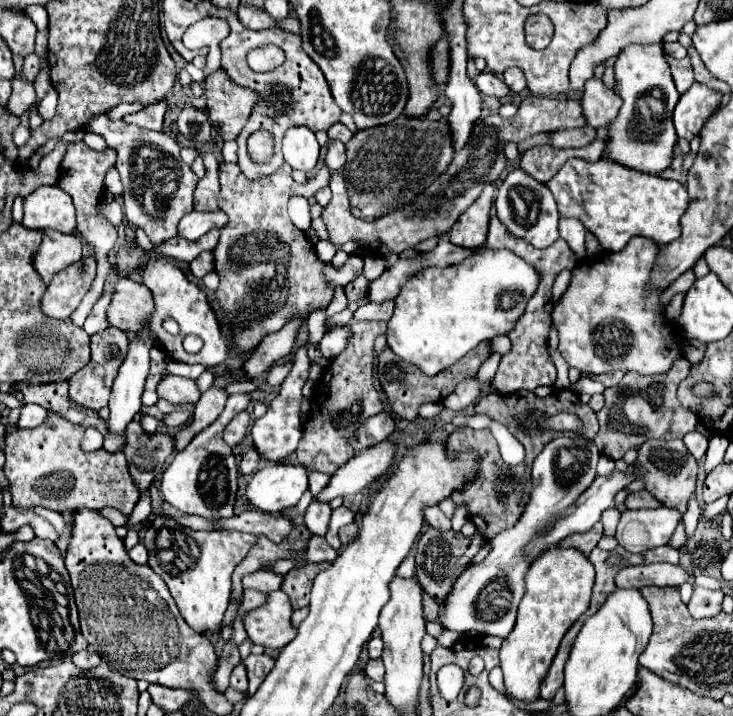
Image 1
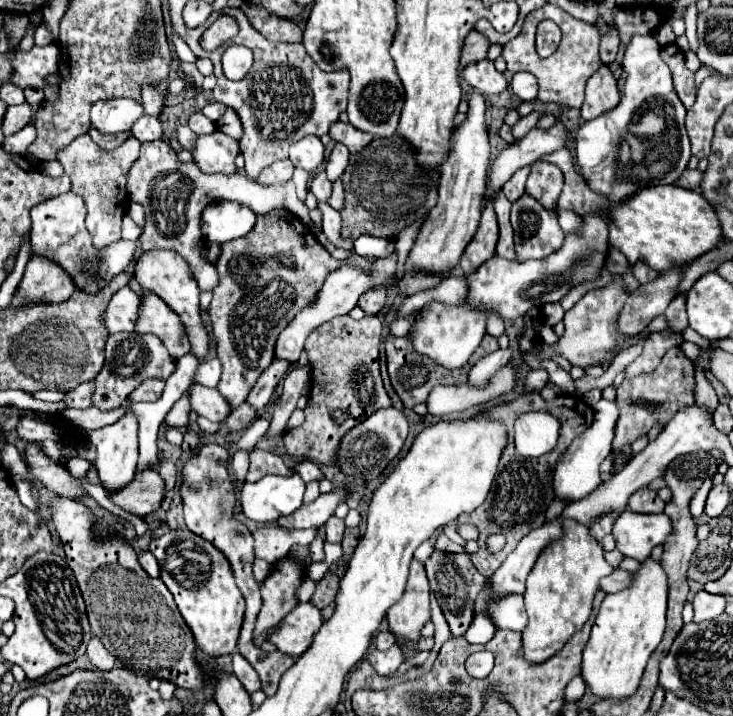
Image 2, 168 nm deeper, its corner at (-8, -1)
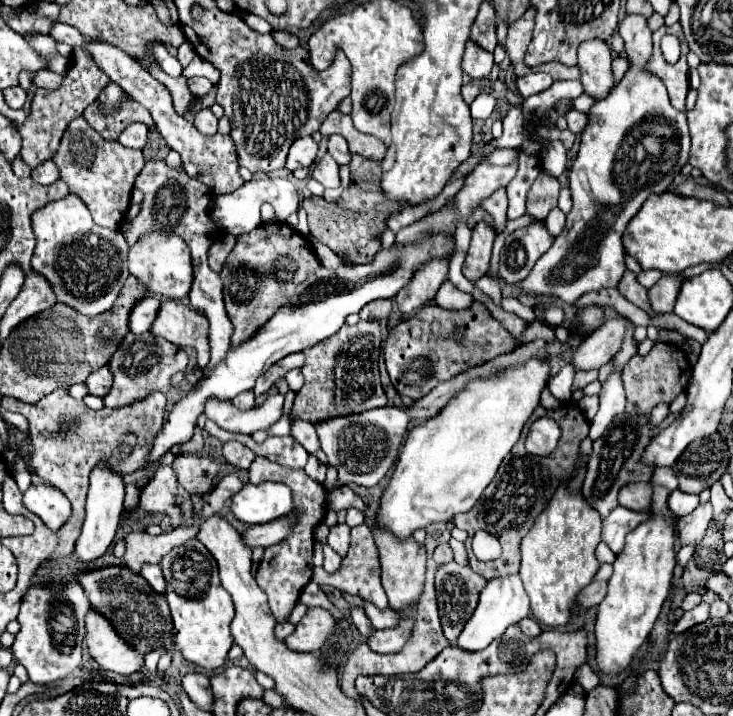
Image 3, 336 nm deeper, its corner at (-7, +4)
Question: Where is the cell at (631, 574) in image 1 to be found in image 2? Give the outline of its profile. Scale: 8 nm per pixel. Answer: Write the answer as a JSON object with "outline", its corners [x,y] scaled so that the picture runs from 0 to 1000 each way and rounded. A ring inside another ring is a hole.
{"outline":[[[839,795],[834,803],[828,803],[817,811],[817,823],[823,828],[842,828],[842,825],[853,823],[855,817],[861,817],[861,800],[850,797],[850,795]]]}

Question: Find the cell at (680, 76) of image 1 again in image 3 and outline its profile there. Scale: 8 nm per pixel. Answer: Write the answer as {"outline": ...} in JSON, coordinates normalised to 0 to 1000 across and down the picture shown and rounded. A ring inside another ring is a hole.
{"outline":[[[920,34],[914,39],[903,36],[900,42],[892,45],[892,78],[887,84],[887,101],[892,101],[895,106],[903,109],[903,115],[909,117],[911,123],[911,134],[914,134],[914,142],[922,154],[936,154],[936,128],[939,128],[939,89],[936,89],[936,75],[939,75],[939,61],[936,61],[936,53],[933,53],[933,45],[930,45],[930,36],[928,34]],[[906,47],[920,47],[925,50],[928,56],[928,64],[930,64],[930,75],[928,75],[928,84],[922,89],[911,89],[900,73],[900,53]]]}

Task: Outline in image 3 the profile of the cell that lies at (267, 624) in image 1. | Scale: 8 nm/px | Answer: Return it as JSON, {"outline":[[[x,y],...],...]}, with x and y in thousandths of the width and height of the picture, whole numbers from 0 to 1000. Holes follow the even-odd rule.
{"outline":[[[420,849],[417,860],[404,872],[404,880],[387,897],[390,897],[390,902],[396,908],[404,908],[404,911],[437,911],[447,899],[447,888],[453,885],[456,872],[458,869],[456,869],[456,863],[453,863],[453,858],[447,852],[442,852],[442,849]]]}

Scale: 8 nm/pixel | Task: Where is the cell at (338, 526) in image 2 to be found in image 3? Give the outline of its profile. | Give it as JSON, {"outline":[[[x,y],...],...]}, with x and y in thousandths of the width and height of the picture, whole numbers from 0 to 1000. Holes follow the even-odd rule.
{"outline":[[[458,732],[450,737],[447,746],[447,760],[464,774],[472,777],[475,771],[475,760],[477,760],[477,737],[472,732]]]}

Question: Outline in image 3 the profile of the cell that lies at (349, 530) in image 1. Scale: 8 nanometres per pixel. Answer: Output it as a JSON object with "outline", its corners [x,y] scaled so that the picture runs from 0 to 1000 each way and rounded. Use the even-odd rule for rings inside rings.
{"outline":[[[491,732],[491,735],[483,735],[480,737],[480,757],[477,757],[477,768],[475,768],[475,777],[467,779],[467,791],[458,802],[447,802],[441,792],[428,792],[426,810],[437,818],[453,818],[453,821],[461,821],[464,827],[475,827],[475,830],[488,830],[494,832],[497,838],[508,841],[513,849],[518,852],[527,852],[529,849],[529,838],[527,838],[527,830],[524,830],[524,821],[518,816],[518,802],[513,802],[513,793],[518,791],[518,785],[513,782],[513,763],[510,763],[510,749],[508,749],[508,740],[499,735],[499,732]]]}

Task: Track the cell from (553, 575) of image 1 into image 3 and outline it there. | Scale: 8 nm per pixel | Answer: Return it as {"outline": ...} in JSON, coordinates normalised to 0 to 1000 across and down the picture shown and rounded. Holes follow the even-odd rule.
{"outline":[[[767,673],[742,715],[731,723],[723,743],[712,751],[709,804],[723,835],[726,860],[737,872],[759,877],[778,869],[786,832],[810,810],[819,793],[813,779],[819,743],[819,718],[794,696],[794,690],[778,690]]]}

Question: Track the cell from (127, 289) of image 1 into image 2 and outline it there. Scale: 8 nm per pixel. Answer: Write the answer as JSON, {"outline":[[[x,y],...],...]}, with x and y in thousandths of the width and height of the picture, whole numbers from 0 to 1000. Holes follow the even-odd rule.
{"outline":[[[198,412],[195,426],[190,429],[190,448],[184,454],[184,462],[198,468],[214,468],[222,482],[231,487],[233,499],[247,499],[258,493],[258,473],[250,451],[244,448],[241,437],[228,432],[228,423],[222,423],[211,412]]]}

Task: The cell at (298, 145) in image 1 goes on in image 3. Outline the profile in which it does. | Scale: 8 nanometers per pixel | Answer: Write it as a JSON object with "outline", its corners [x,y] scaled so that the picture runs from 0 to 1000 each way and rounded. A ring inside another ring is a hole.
{"outline":[[[415,190],[415,193],[407,193],[398,204],[396,204],[396,212],[393,212],[393,223],[390,223],[390,237],[401,240],[404,235],[409,232],[426,232],[426,226],[431,223],[431,215],[434,215],[434,201],[428,198],[426,190]]]}

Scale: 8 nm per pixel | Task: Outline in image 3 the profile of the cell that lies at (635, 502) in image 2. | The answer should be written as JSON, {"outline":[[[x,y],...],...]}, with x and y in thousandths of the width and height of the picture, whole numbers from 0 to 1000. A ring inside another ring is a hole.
{"outline":[[[862,673],[846,684],[843,701],[868,715],[887,715],[889,707],[889,676],[887,673]]]}

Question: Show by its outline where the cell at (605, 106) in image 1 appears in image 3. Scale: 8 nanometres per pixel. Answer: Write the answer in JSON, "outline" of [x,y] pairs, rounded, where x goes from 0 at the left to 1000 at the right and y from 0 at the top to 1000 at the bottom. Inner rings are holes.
{"outline":[[[799,56],[789,64],[789,92],[794,98],[797,128],[813,140],[829,134],[838,120],[835,70],[821,56]]]}

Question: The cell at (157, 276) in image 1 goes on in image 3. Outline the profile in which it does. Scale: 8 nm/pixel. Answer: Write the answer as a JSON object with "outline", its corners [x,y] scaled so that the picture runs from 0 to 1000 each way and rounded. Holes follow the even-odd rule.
{"outline":[[[218,324],[196,327],[177,346],[175,377],[180,385],[186,385],[186,391],[191,397],[196,397],[202,402],[202,408],[210,408],[210,411],[216,411],[221,416],[232,416],[232,419],[256,416],[259,397],[265,391],[259,349],[254,344],[254,338],[237,327],[218,327]]]}

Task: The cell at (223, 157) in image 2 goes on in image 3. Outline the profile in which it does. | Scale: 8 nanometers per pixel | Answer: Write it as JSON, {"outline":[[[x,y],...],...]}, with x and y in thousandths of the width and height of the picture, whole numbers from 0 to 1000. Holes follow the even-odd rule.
{"outline":[[[74,31],[71,34],[68,50],[76,59],[90,59],[95,64],[109,64],[109,61],[117,64],[117,70],[126,75],[131,89],[150,106],[150,112],[164,117],[166,123],[172,123],[177,137],[183,137],[188,145],[194,145],[207,159],[210,173],[213,173],[216,184],[221,187],[221,193],[226,196],[226,201],[235,209],[246,212],[248,232],[256,240],[256,246],[262,246],[262,249],[273,251],[276,257],[281,257],[292,271],[311,271],[311,268],[325,265],[333,257],[330,246],[325,243],[325,218],[322,218],[319,196],[314,196],[314,190],[306,190],[306,187],[281,190],[281,187],[270,184],[262,170],[256,170],[254,165],[243,162],[237,156],[237,148],[235,148],[232,126],[221,115],[216,115],[213,109],[207,109],[207,103],[188,84],[177,81],[172,73],[166,73],[166,70],[161,70],[161,67],[145,61],[145,59],[117,56],[106,42],[101,42],[98,36],[85,34],[85,31]]]}

